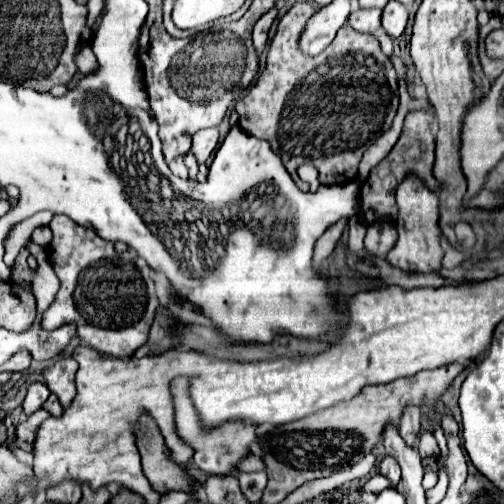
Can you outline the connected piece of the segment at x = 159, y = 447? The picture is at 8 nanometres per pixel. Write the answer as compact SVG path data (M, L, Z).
M148 416L140 418L136 436L142 456L142 470L152 488L160 494L168 490L190 490L192 478L178 464L172 464L168 460L168 450L162 442L162 436L156 424L148 420Z

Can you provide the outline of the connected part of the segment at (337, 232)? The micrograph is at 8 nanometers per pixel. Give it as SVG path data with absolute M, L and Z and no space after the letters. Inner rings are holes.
M342 218L342 220L338 220L336 224L332 224L332 226L318 238L316 248L314 248L314 260L312 260L314 266L318 266L322 260L326 260L326 258L332 254L332 250L336 248L336 244L338 244L344 228L346 228L346 224L348 224L348 218Z

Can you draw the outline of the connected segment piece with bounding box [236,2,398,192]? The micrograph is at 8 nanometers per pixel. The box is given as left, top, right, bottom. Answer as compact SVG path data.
M296 2L278 22L280 36L276 34L270 42L266 68L258 82L250 88L246 98L236 104L240 114L240 126L244 132L264 138L270 142L272 150L282 158L286 170L302 192L308 192L308 184L296 174L296 168L304 162L314 164L320 170L320 184L346 184L358 176L358 164L376 136L382 136L390 126L398 110L398 84L396 72L390 58L380 50L378 40L372 34L356 32L348 20L336 32L334 42L322 50L318 56L308 56L300 50L300 36L308 22L308 2Z

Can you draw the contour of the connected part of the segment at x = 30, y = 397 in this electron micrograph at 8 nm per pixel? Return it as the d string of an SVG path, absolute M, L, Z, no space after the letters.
M40 382L32 384L32 386L28 388L26 400L24 400L24 404L22 404L24 414L26 414L26 416L30 416L30 414L34 414L36 410L40 410L48 396L50 396L50 390L48 390L44 384L40 384Z

